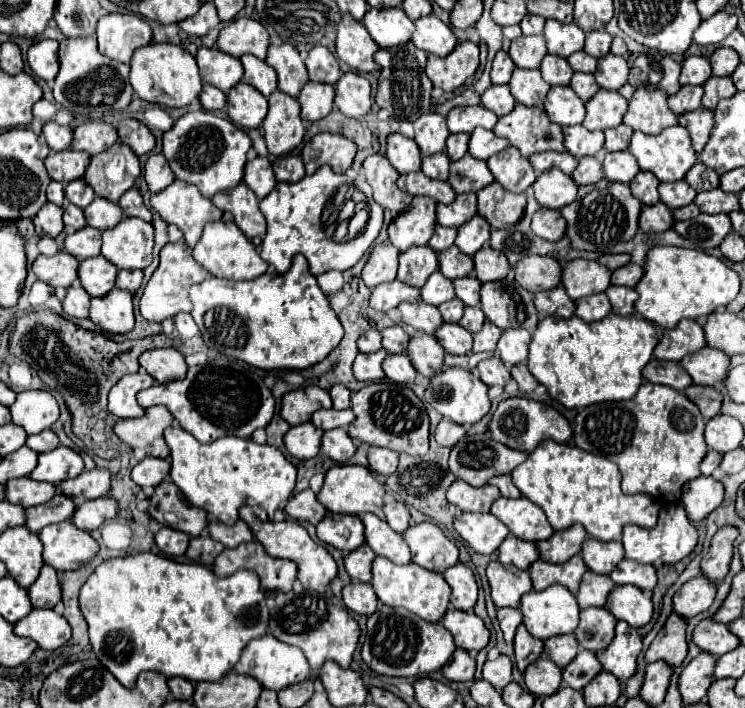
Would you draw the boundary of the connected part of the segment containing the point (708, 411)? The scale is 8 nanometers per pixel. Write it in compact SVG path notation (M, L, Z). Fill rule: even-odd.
M692 384L684 390L684 394L694 402L698 404L704 420L710 420L712 416L716 416L722 408L722 394L716 392L714 388L710 386L698 386L698 384Z

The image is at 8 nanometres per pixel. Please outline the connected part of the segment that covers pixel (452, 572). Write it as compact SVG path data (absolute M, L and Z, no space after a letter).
M456 564L448 568L444 574L446 574L444 576L446 582L452 588L452 598L450 598L452 608L472 612L478 598L478 584L476 584L474 572L464 564Z

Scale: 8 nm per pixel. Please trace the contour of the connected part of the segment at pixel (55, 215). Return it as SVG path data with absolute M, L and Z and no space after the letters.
M48 202L48 204L34 216L34 226L36 226L36 232L38 232L40 236L56 238L56 236L64 230L64 224L62 224L62 208Z

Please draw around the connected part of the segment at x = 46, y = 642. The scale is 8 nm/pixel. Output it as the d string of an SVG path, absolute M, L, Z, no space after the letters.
M34 608L28 616L14 624L14 632L36 640L44 650L56 650L70 640L68 620L52 608Z

